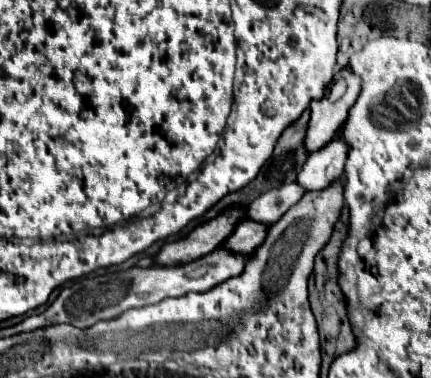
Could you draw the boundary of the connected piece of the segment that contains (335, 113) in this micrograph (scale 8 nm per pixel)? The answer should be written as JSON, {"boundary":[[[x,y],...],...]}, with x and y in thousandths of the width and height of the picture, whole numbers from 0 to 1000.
{"boundary":[[[812,175],[784,185],[775,196],[775,217],[780,212],[803,217],[803,243],[784,265],[766,270],[761,238],[756,238],[756,249],[742,265],[724,265],[724,275],[719,275],[724,312],[719,312],[715,354],[710,354],[715,402],[747,392],[752,381],[761,381],[780,360],[780,349],[789,344],[789,333],[798,333],[807,296],[835,249],[835,228],[840,228],[835,201],[817,196]]]}

